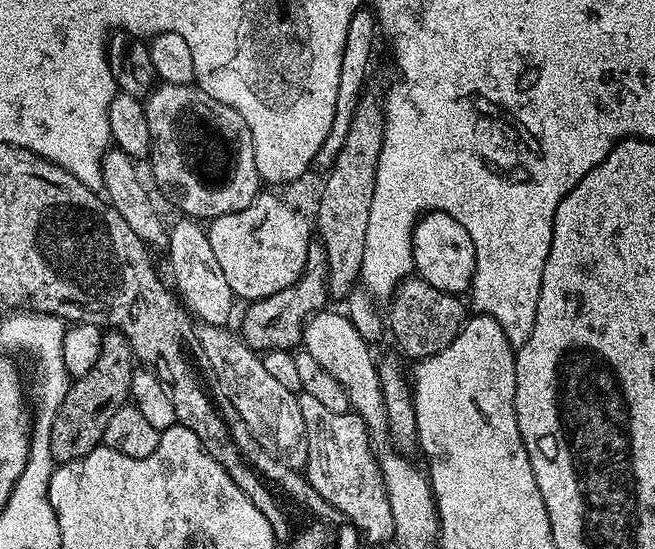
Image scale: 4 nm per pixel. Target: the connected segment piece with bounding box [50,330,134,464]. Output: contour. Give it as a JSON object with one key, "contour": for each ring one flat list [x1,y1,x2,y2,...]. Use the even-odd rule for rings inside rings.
{"contour":[[105,331,102,335,98,362,94,362,94,366,90,366,86,374,75,377,71,381,72,385,67,385,64,399,60,401,54,426,50,430,53,461,65,464,101,447,106,422,110,422,116,411,129,403,133,371,134,357,128,339,118,331]]}

